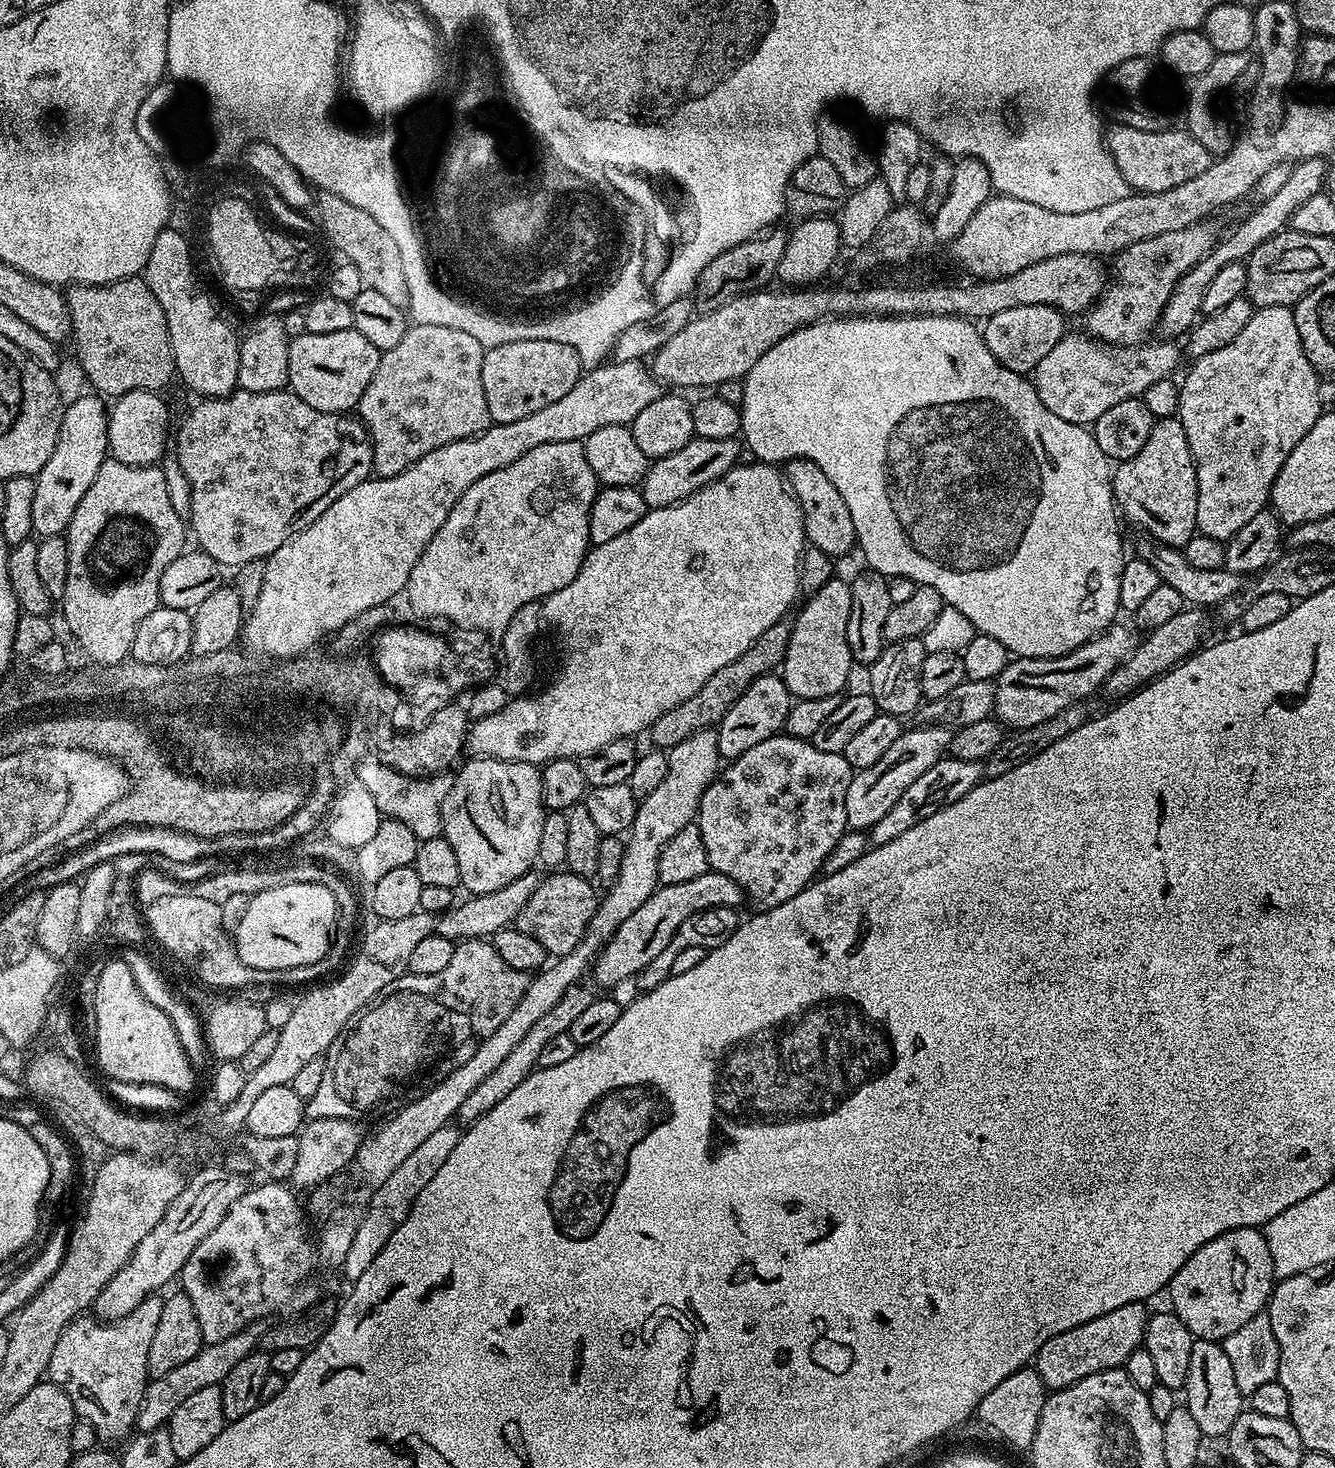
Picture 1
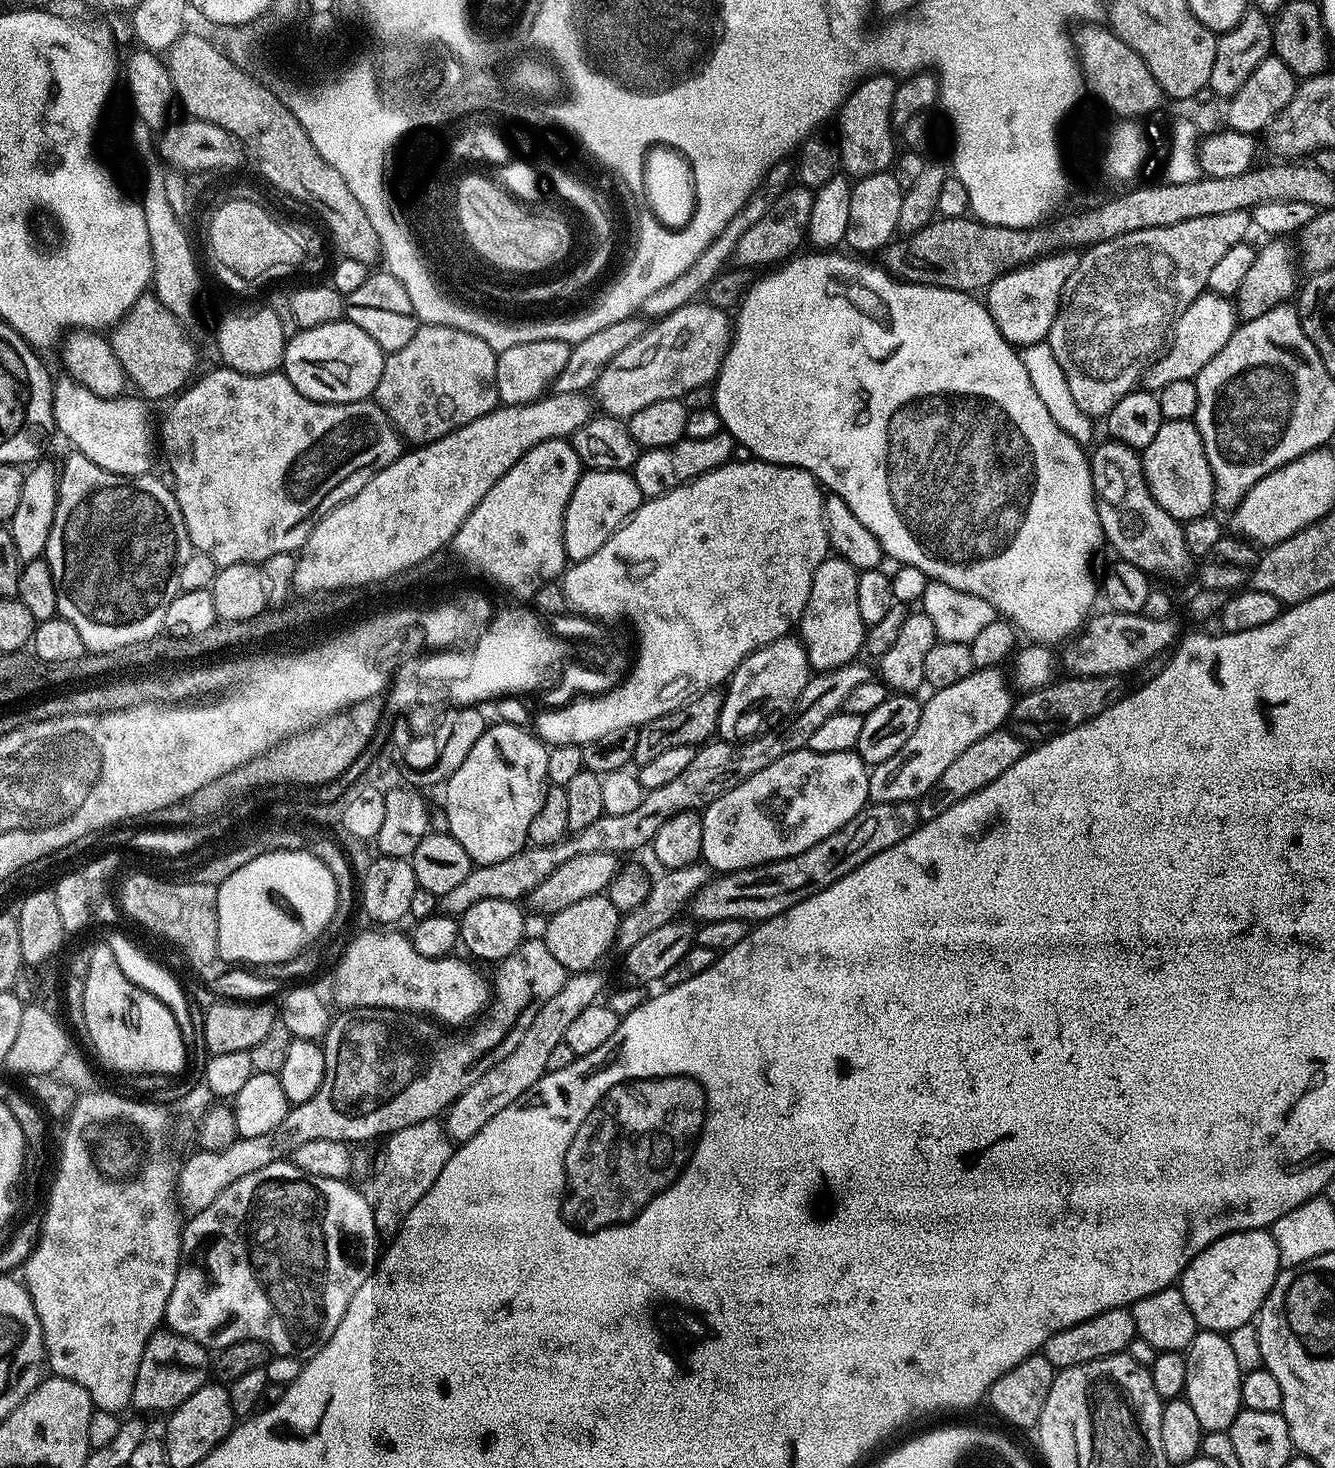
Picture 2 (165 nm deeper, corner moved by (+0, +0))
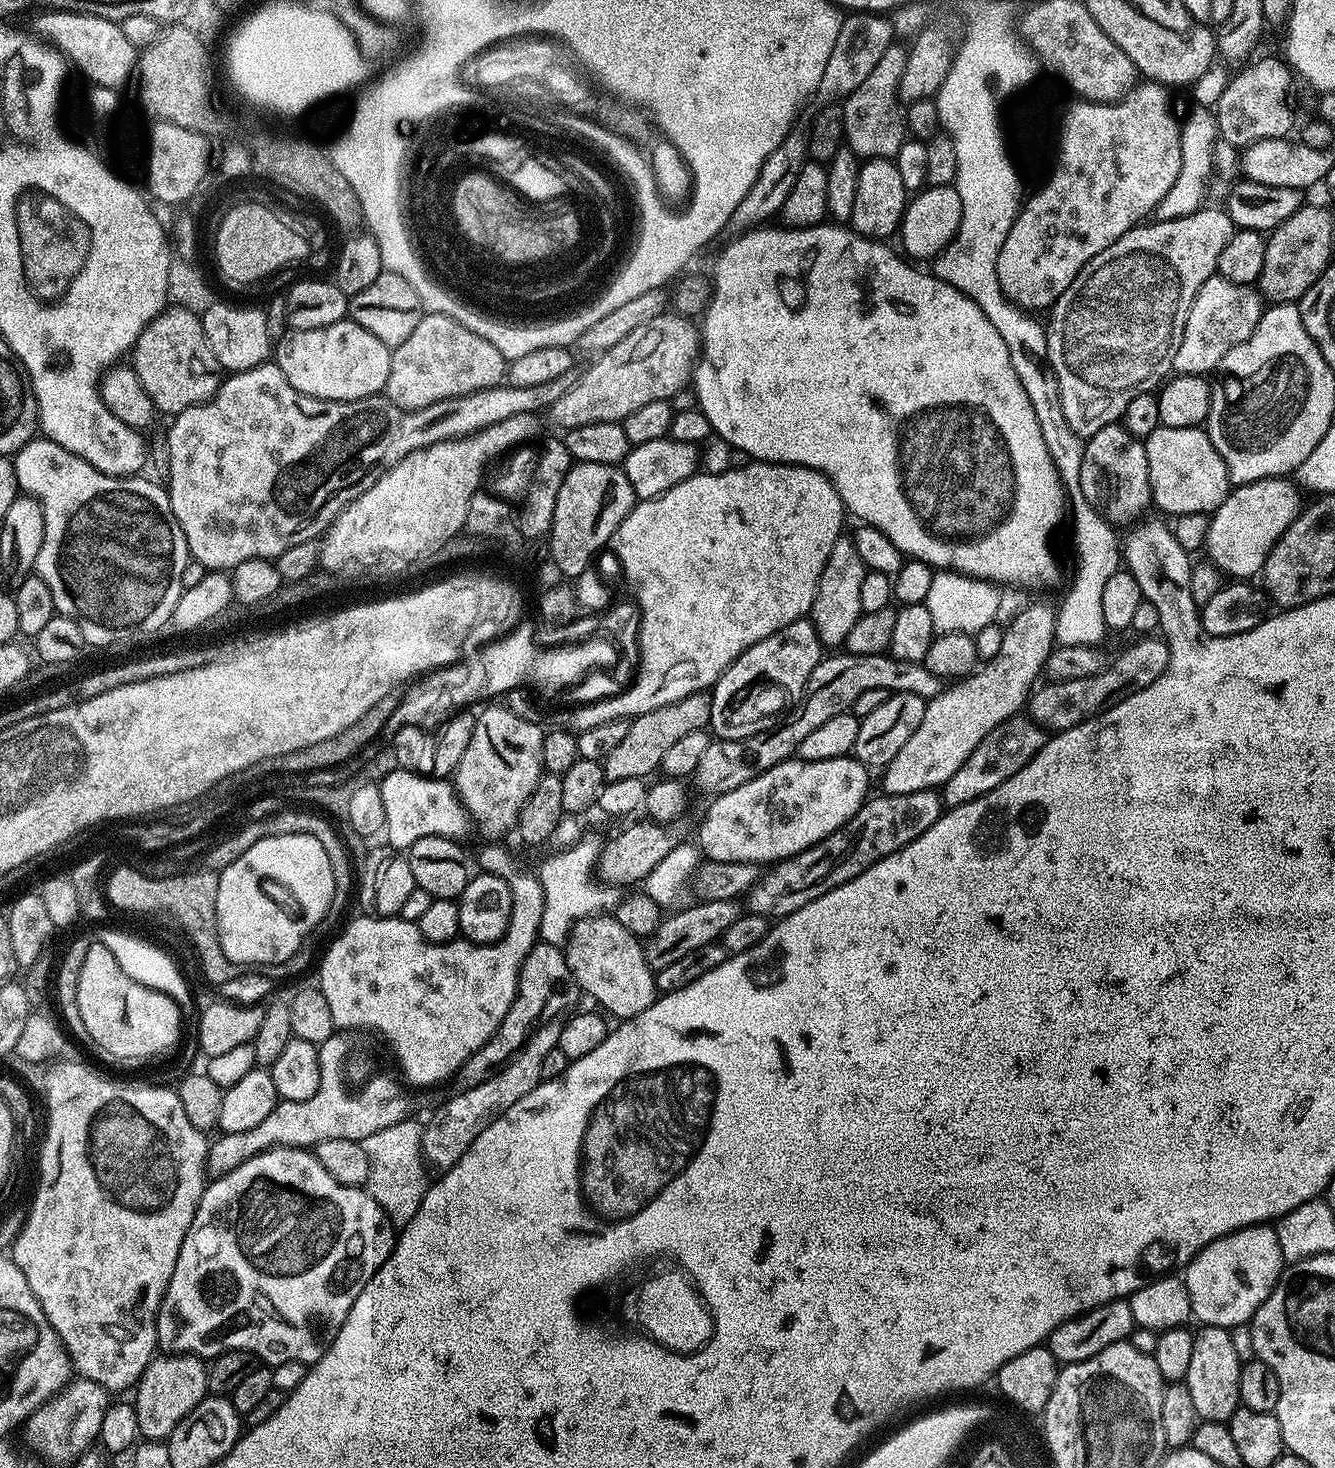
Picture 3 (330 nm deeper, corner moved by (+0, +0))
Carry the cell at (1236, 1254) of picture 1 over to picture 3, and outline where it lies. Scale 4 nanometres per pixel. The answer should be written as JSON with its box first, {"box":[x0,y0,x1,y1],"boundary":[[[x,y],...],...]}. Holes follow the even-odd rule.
{"box":[1182,1223,1286,1330],"boundary":[[[1271,1223],[1251,1224],[1249,1228],[1240,1228],[1237,1232],[1231,1232],[1225,1236],[1219,1236],[1214,1242],[1210,1242],[1195,1258],[1183,1269],[1182,1279],[1186,1290],[1190,1294],[1190,1306],[1192,1307],[1192,1315],[1201,1325],[1210,1328],[1227,1328],[1231,1330],[1239,1324],[1248,1324],[1252,1319],[1252,1315],[1262,1306],[1262,1302],[1266,1302],[1266,1298],[1274,1290],[1274,1286],[1280,1281],[1280,1274],[1286,1267],[1286,1257],[1282,1254],[1282,1246],[1278,1246],[1278,1234],[1275,1227]]]}

